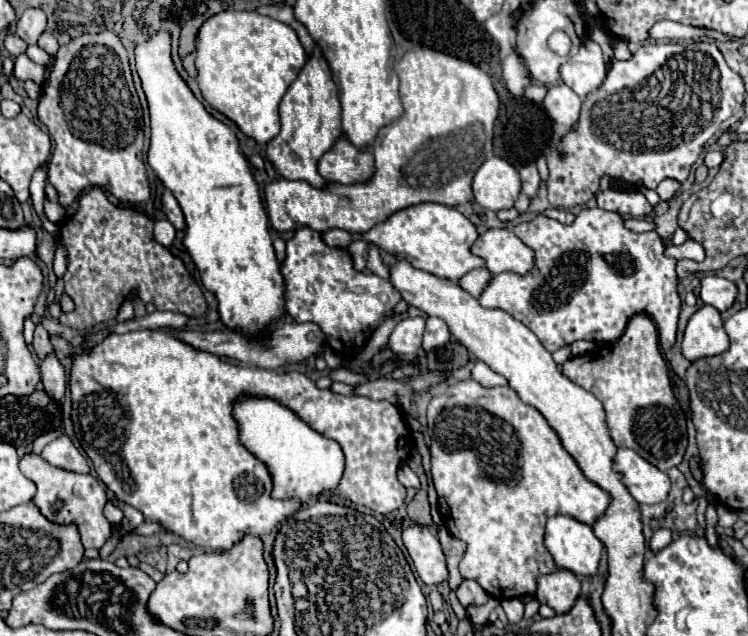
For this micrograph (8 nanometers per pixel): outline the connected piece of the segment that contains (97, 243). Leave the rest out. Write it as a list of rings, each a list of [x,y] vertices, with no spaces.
[[[100,188],[82,194],[78,212],[60,226],[64,246],[68,248],[68,270],[62,278],[64,292],[76,308],[72,312],[56,310],[54,318],[78,330],[112,320],[134,289],[144,304],[152,303],[158,310],[186,314],[188,318],[202,316],[206,300],[200,286],[190,278],[184,262],[156,242],[153,228],[154,223],[146,214],[110,204]]]

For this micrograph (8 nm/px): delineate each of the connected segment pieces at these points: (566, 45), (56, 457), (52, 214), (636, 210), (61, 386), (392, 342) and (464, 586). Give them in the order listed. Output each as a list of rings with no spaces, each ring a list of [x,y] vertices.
[[[554,32],[548,40],[548,46],[560,54],[560,56],[566,56],[570,52],[570,38],[564,34],[564,32]]]
[[[60,436],[60,438],[52,440],[42,450],[42,458],[56,468],[64,468],[64,470],[78,472],[78,474],[88,474],[90,472],[90,466],[86,462],[86,458],[78,452],[78,448],[70,442],[68,436]]]
[[[46,200],[46,206],[44,206],[44,210],[46,210],[46,216],[48,216],[48,220],[52,220],[52,222],[62,222],[64,218],[66,218],[66,210],[64,208],[60,208],[58,204],[52,204],[52,202],[48,202]]]
[[[604,190],[596,194],[598,206],[602,210],[610,210],[616,212],[620,216],[632,216],[632,218],[644,218],[652,212],[652,206],[648,204],[648,200],[638,192],[638,190],[628,190],[628,192],[620,192],[620,190]]]
[[[52,354],[40,362],[40,372],[42,372],[42,386],[56,404],[62,404],[64,394],[66,394],[66,370],[60,364],[60,360]]]
[[[406,318],[396,324],[396,328],[390,334],[388,348],[394,354],[412,354],[422,344],[422,332],[424,332],[424,318]]]
[[[462,580],[462,584],[456,590],[456,596],[464,608],[468,608],[470,604],[484,604],[488,600],[486,590],[474,580]]]

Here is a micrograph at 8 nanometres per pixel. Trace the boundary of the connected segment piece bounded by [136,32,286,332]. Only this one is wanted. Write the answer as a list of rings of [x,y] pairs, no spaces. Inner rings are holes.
[[[158,32],[152,40],[136,48],[136,70],[140,74],[150,110],[152,136],[148,164],[162,180],[162,184],[176,196],[184,212],[184,246],[200,272],[200,280],[204,288],[214,294],[220,320],[226,328],[238,332],[240,328],[244,328],[244,332],[260,332],[260,328],[268,328],[268,324],[286,314],[286,284],[270,240],[268,214],[262,206],[260,190],[250,172],[250,166],[238,148],[238,138],[234,130],[204,110],[204,106],[194,98],[190,88],[178,76],[170,58],[170,36],[166,32]]]

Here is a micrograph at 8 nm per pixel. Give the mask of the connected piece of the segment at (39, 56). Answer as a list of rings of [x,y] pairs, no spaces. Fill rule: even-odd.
[[[28,46],[26,48],[26,56],[32,60],[32,62],[36,62],[36,64],[46,64],[48,62],[48,54],[44,52],[44,50],[40,50],[38,46]]]

